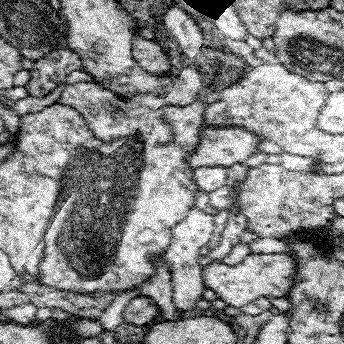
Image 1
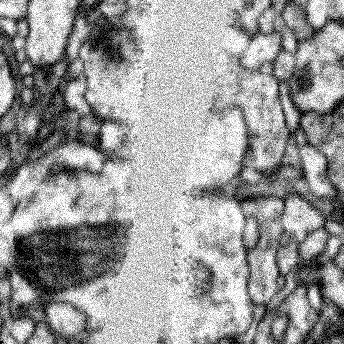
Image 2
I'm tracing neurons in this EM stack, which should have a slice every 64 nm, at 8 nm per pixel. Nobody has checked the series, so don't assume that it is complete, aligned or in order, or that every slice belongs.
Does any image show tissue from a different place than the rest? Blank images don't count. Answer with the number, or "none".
none

